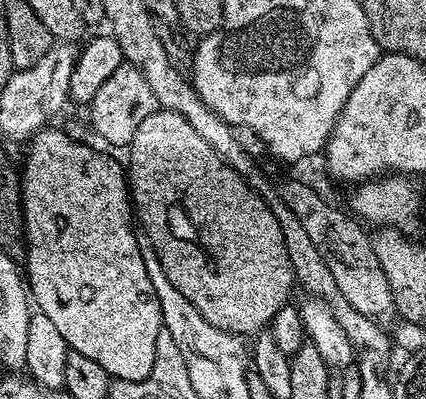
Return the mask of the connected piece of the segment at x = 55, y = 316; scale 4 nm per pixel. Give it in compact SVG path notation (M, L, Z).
M45 127L35 134L27 142L26 148L28 148L28 154L24 157L24 169L22 165L22 176L20 178L20 199L24 202L24 241L26 242L26 262L28 261L28 273L26 269L26 288L30 294L31 300L34 302L35 308L39 312L44 313L47 318L51 320L58 327L59 334L65 339L69 350L74 353L81 353L86 355L86 359L94 359L97 363L107 371L109 378L117 381L145 381L149 375L152 374L152 368L154 367L154 351L156 350L156 344L158 343L158 335L162 328L162 322L160 320L160 300L158 295L154 295L154 283L150 283L150 275L146 275L146 263L142 263L142 251L138 247L136 242L138 233L134 228L134 206L132 198L130 196L130 190L128 188L128 179L126 176L126 169L123 164L120 165L112 157L107 157L104 153L95 153L88 145L83 145L80 141L74 141L72 138L67 137L66 134L62 133L55 127Z

